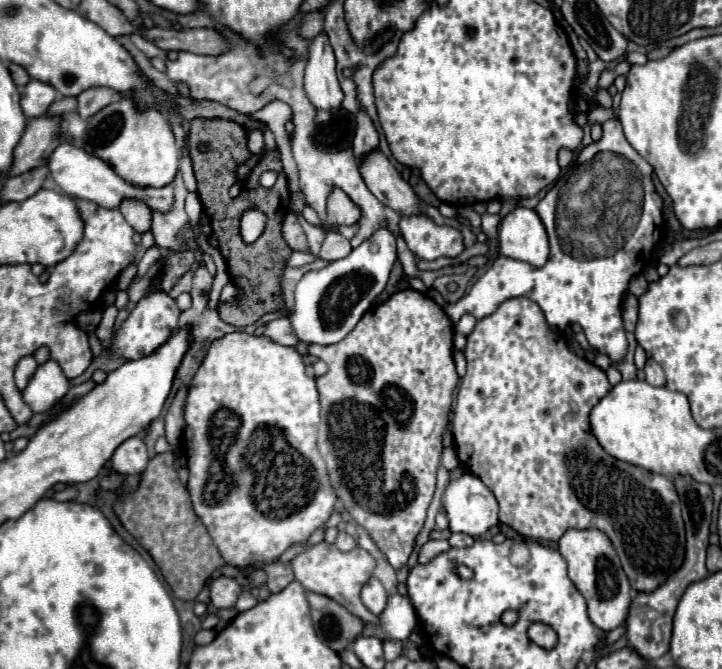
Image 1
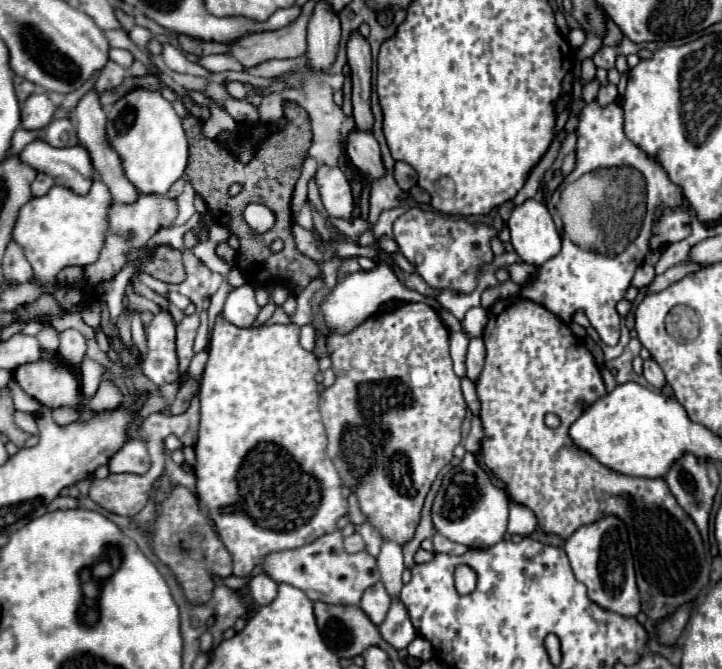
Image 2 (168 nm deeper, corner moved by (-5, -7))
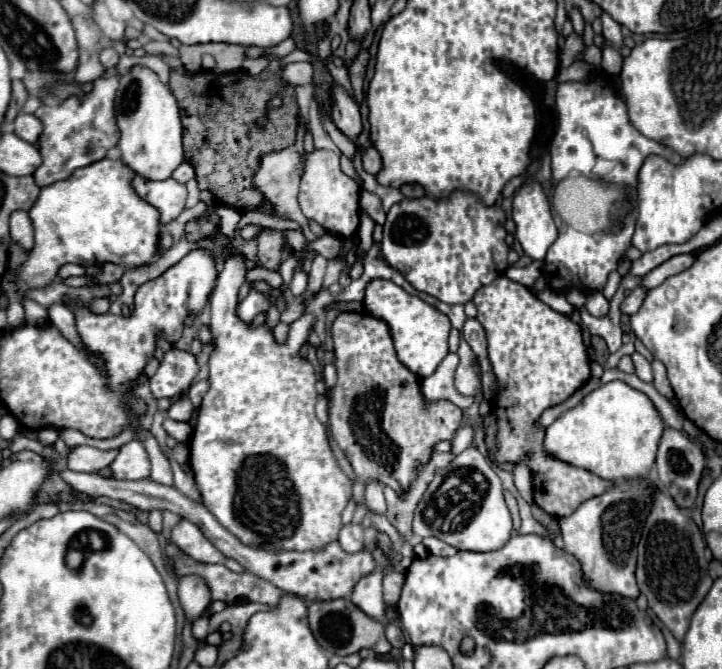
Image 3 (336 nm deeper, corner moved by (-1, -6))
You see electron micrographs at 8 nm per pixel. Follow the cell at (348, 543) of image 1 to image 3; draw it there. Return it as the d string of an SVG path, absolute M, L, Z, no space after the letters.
M347 524L339 532L339 542L345 552L357 552L363 548L363 526L361 524Z

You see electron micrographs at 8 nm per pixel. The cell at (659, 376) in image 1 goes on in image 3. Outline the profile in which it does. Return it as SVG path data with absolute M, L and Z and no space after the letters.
M633 354L633 364L635 364L635 374L643 380L643 382L651 382L653 380L653 372L651 372L651 364L641 356L641 354Z

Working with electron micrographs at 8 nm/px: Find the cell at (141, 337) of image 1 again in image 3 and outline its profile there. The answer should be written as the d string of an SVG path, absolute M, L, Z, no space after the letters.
M171 348L163 354L155 376L149 378L149 386L155 398L173 398L189 390L195 374L197 374L195 356L191 352Z

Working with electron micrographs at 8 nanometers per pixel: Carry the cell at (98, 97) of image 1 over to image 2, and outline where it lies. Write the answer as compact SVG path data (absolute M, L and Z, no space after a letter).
M107 61L107 65L103 67L103 71L101 71L99 79L97 79L97 85L95 85L97 93L109 91L109 89L121 85L121 81L125 79L125 75L127 75L127 69L123 69L115 61Z

